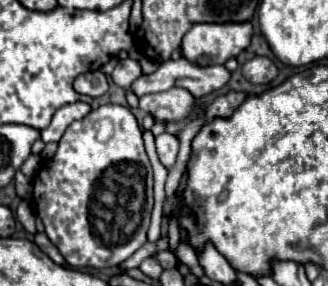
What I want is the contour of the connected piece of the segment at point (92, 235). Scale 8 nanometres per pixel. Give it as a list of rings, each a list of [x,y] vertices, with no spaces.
[[[105,104],[105,106],[99,106],[99,108],[91,110],[85,118],[75,120],[67,128],[63,138],[59,140],[59,148],[57,148],[55,156],[35,176],[35,180],[33,180],[33,204],[35,204],[35,210],[37,210],[39,218],[43,220],[45,234],[59,248],[63,258],[73,268],[97,268],[97,270],[103,270],[103,268],[119,266],[133,252],[137,252],[147,242],[147,230],[149,230],[151,212],[153,212],[153,170],[151,170],[151,162],[149,162],[149,158],[145,154],[145,146],[143,146],[143,138],[141,138],[141,128],[139,128],[135,116],[129,112],[129,108],[123,108],[123,106],[117,106],[117,104]]]

